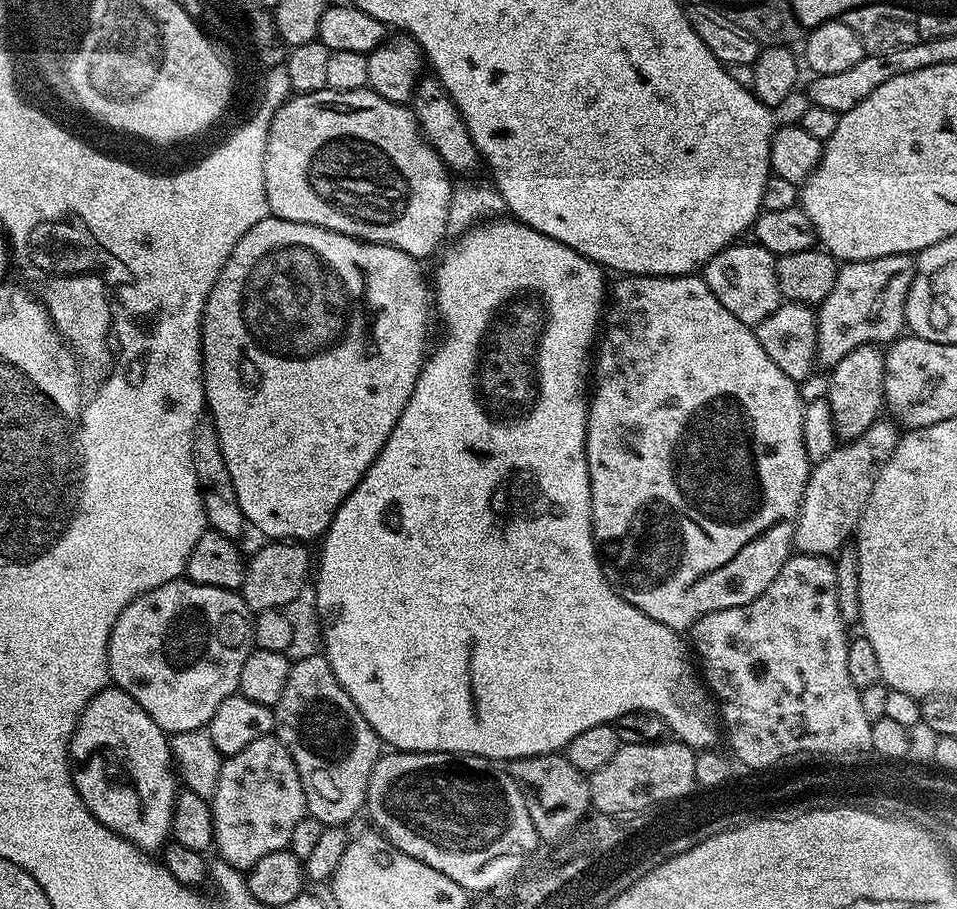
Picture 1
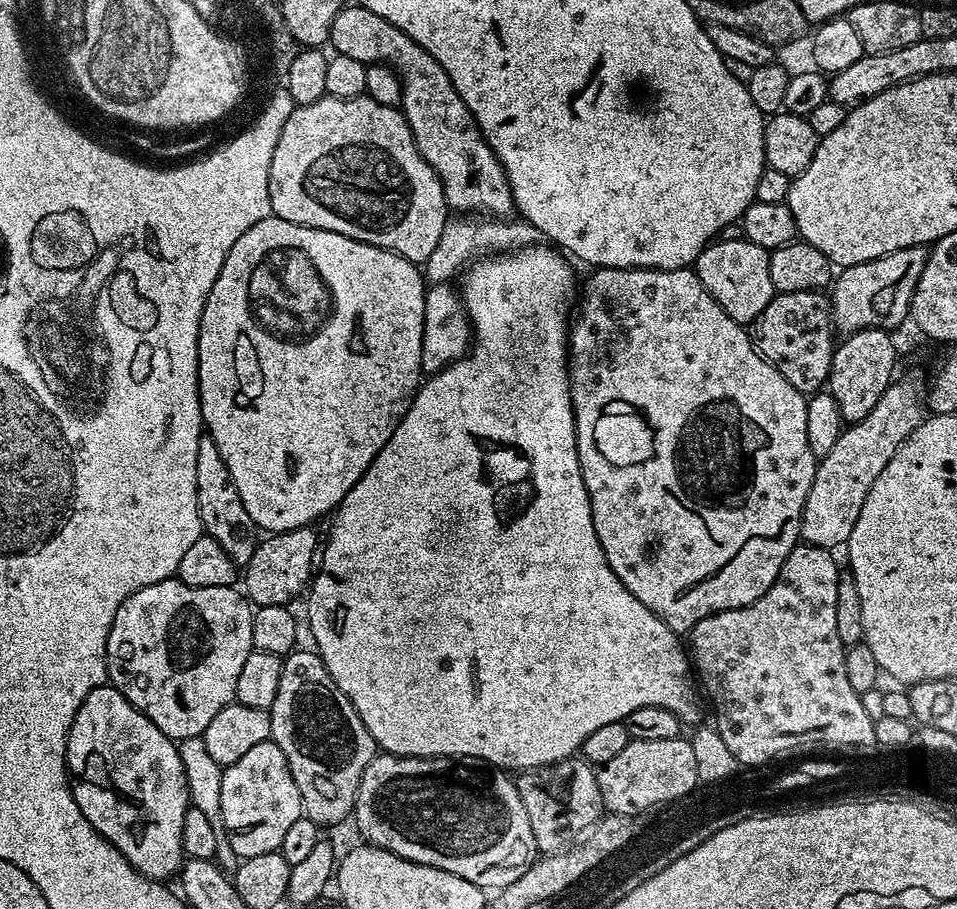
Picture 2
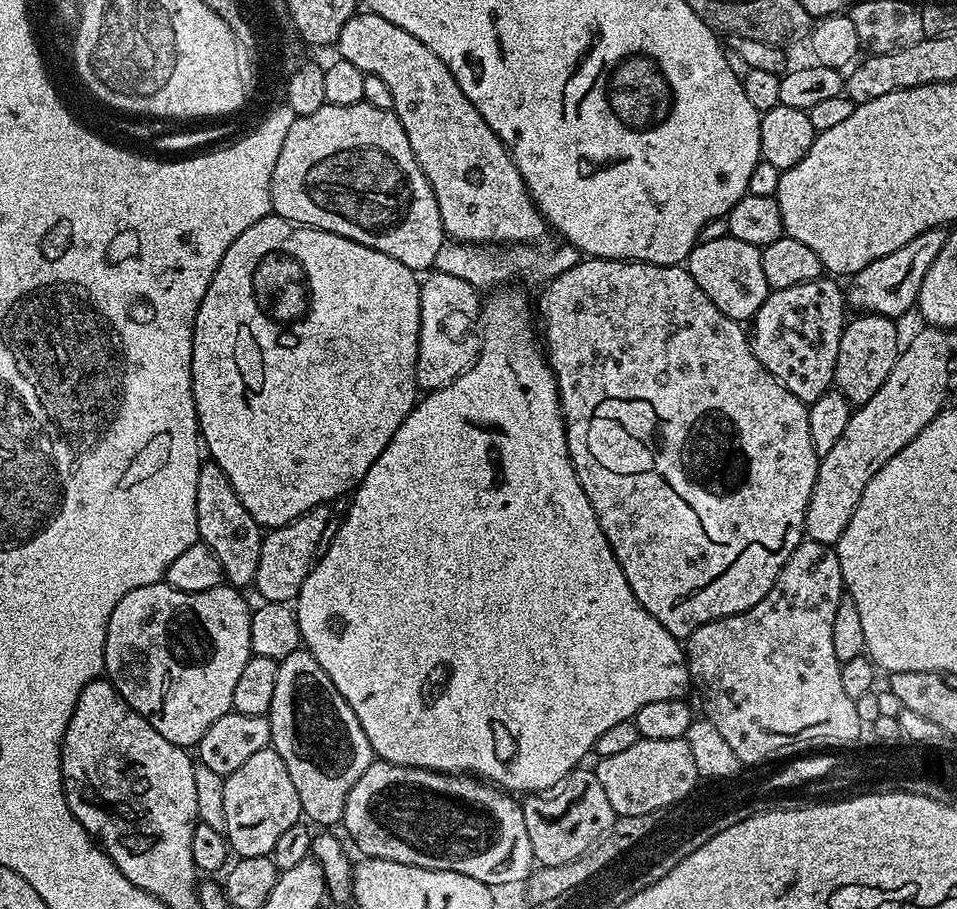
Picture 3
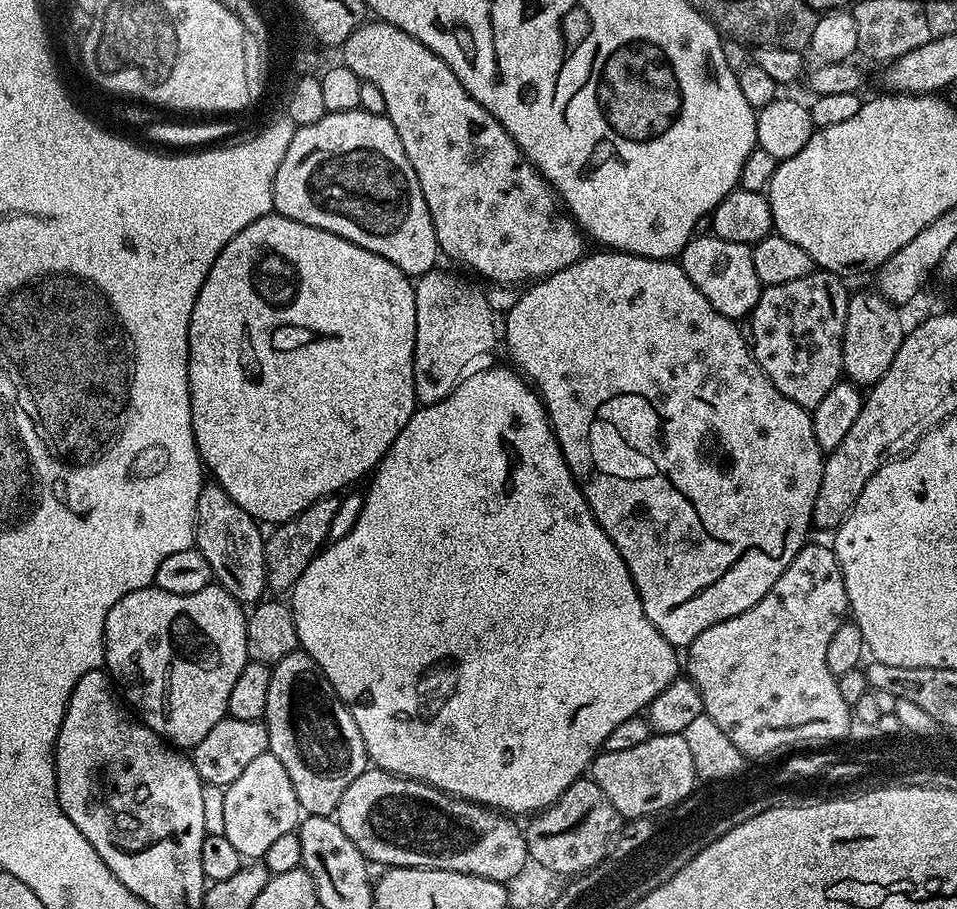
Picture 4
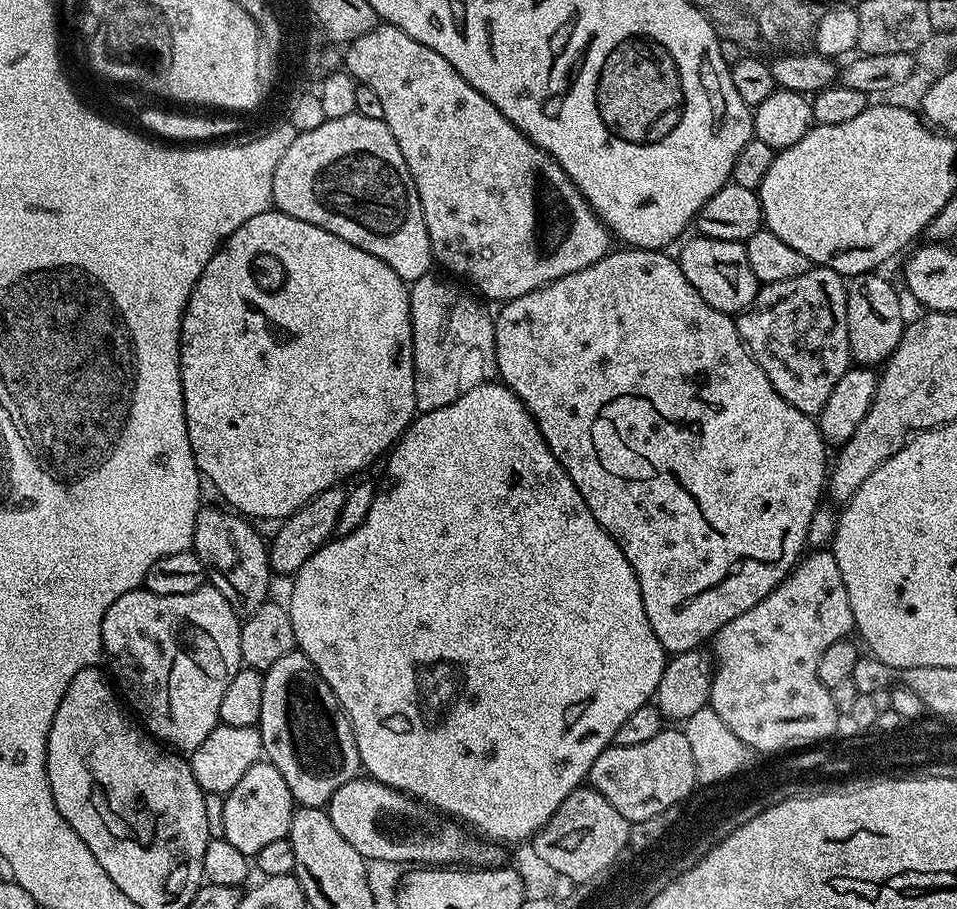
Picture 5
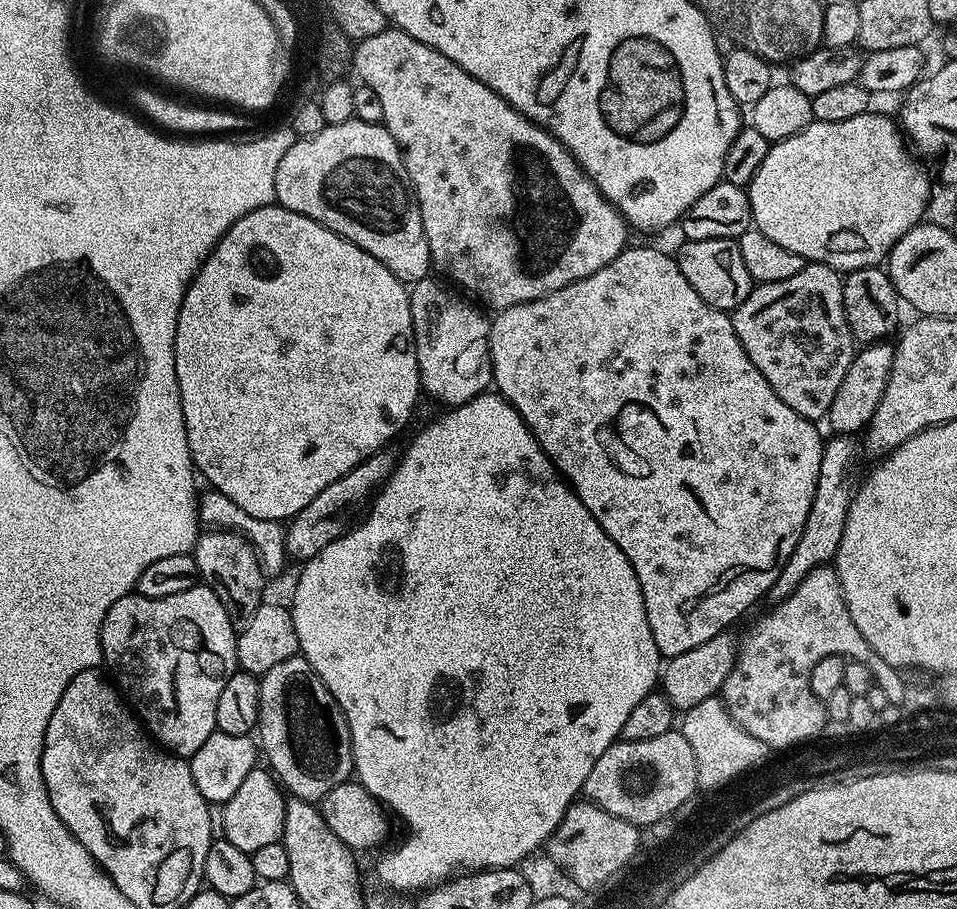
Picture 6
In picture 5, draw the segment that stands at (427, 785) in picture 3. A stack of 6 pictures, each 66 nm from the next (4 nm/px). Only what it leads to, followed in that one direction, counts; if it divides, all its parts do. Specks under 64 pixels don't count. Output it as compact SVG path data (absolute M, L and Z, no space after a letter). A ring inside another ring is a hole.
M357 778L346 782L346 786L338 786L338 790L334 790L328 799L326 811L339 834L368 862L385 860L388 864L408 864L404 866L448 866L453 863L452 852L464 852L468 848L469 833L455 819L429 808L405 792L394 790L371 778Z

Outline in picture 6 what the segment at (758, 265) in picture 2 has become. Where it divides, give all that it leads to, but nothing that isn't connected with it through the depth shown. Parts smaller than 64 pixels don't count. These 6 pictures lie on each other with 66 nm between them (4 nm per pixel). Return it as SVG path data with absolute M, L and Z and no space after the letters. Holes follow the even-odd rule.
M710 238L709 240L684 240L681 248L674 252L678 270L686 277L686 282L698 290L702 298L719 312L731 313L751 294L754 282L742 262L742 250L736 240Z

